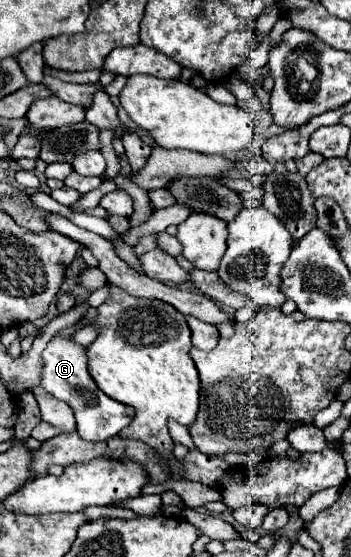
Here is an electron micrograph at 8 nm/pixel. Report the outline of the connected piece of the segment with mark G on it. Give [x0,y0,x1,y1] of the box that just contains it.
[40,337,134,441]

